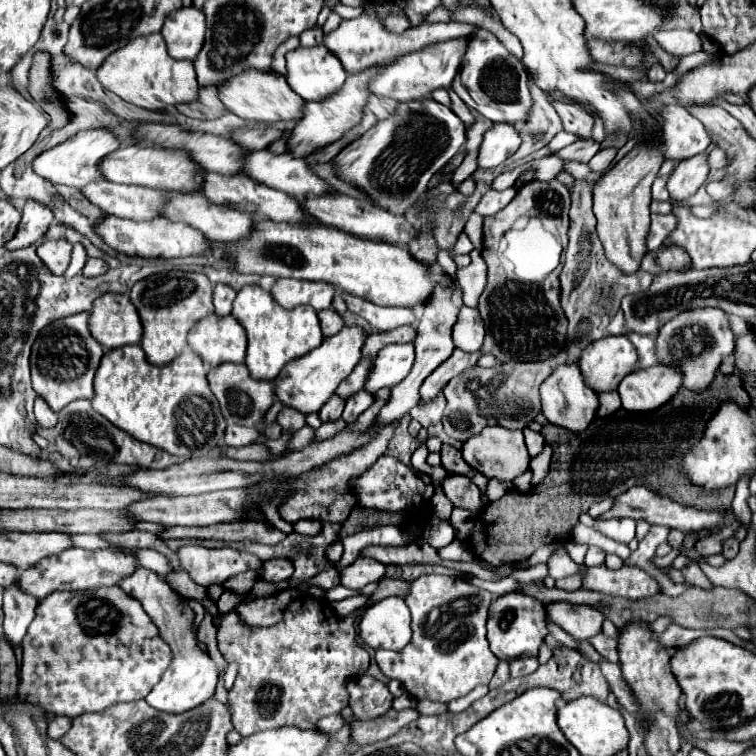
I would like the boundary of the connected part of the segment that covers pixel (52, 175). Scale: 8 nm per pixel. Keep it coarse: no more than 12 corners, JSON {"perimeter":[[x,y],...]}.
{"perimeter":[[105,129],[81,131],[35,157],[51,183],[83,189],[103,179],[119,149]]}

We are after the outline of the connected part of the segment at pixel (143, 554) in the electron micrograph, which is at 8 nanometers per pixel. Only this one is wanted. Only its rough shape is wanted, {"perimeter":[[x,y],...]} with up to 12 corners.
{"perimeter":[[123,549],[137,553],[141,567],[159,577],[173,573],[169,559],[153,549]]}

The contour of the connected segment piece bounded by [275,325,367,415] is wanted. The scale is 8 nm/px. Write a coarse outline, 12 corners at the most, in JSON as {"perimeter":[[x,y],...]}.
{"perimeter":[[345,325],[285,365],[283,405],[319,411],[363,357],[367,333]]}

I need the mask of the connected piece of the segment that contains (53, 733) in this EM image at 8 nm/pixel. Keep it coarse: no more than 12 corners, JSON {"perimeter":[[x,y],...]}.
{"perimeter":[[55,715],[49,737],[61,739],[71,729],[73,717]]}

